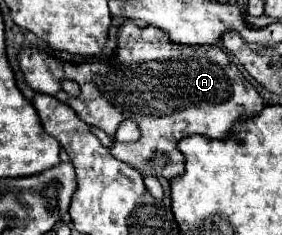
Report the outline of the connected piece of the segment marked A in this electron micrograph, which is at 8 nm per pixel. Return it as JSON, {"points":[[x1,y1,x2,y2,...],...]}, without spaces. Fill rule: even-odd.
{"points":[[123,21,117,27,117,51,105,63,103,59,69,63,39,51,37,47,21,49,17,59,23,79,33,91,67,103,81,121,105,131,111,139,115,137,121,121,135,121,141,131,139,141,115,141,111,153,115,159,133,165,143,175,157,173,165,179,181,175,183,155,177,151,179,139,193,133,205,137,227,137,237,119,253,117,263,109,263,99,253,85,245,79,231,85,231,75,241,75,241,71,219,45,179,45,173,43,165,31,151,25,139,27,137,23],[63,81,79,83,81,95,71,99,61,87],[157,153,165,153,169,163,161,169,143,169,143,163,149,167,153,155]]}

